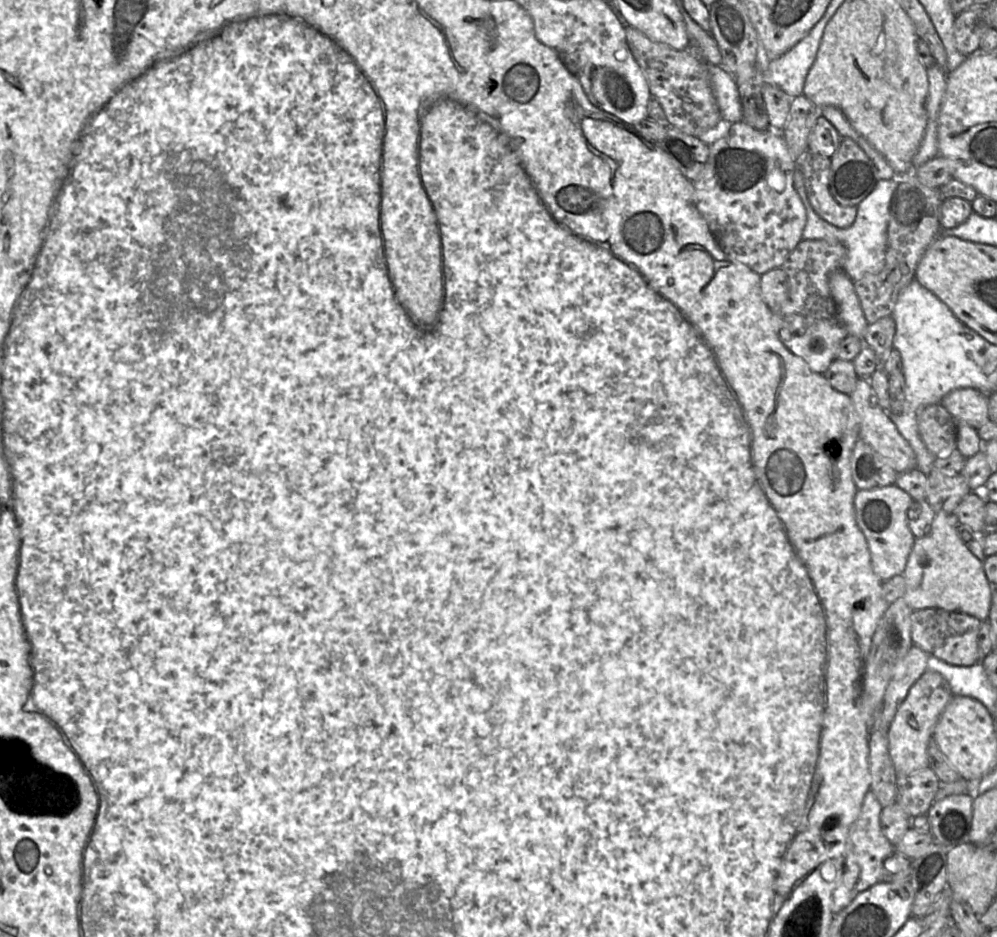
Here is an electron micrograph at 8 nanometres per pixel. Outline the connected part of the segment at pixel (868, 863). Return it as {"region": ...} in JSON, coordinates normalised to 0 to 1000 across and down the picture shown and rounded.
{"region":[[[873,843],[869,846],[863,869],[854,880],[849,899],[849,916],[843,943],[836,952],[836,974],[850,968],[865,951],[883,941],[885,923],[898,909],[898,903],[886,891],[883,884],[883,869],[886,861]]]}

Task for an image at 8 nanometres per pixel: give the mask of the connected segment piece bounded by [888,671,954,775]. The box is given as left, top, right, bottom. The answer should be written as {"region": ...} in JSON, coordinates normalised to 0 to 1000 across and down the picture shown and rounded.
{"region":[[[929,716],[915,731],[891,778],[892,805],[900,826],[913,827],[920,822],[932,819],[931,794],[945,760],[956,743],[947,723],[937,716]]]}

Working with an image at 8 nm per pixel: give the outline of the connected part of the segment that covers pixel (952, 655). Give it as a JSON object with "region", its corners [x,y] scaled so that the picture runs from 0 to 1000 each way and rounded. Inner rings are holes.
{"region":[[[928,649],[915,653],[914,665],[916,687],[930,698],[957,711],[975,711],[983,707],[980,680],[984,663],[980,660],[964,653]]]}

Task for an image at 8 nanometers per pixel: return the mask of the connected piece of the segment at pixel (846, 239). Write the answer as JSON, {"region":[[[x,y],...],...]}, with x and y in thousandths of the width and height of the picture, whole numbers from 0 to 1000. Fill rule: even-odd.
{"region":[[[800,177],[796,185],[796,200],[806,218],[809,229],[804,254],[806,256],[828,256],[845,259],[850,266],[846,288],[857,301],[868,292],[882,291],[888,284],[892,221],[902,194],[903,191],[900,188],[893,192],[881,192],[875,205],[860,220],[860,231],[857,238],[852,243],[844,244],[828,237],[817,227],[809,209],[805,184]]]}

